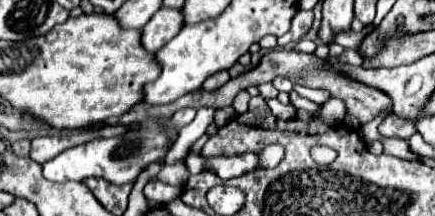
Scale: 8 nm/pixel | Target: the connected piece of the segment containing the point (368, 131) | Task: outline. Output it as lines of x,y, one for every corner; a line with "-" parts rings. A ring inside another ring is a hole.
382,112
382,114
378,114
370,124
360,126
360,136
364,138
366,144
372,144
374,140
382,140
382,136
380,136
380,132
378,132
378,126
382,124
382,120
384,120
386,116
388,116
388,112

